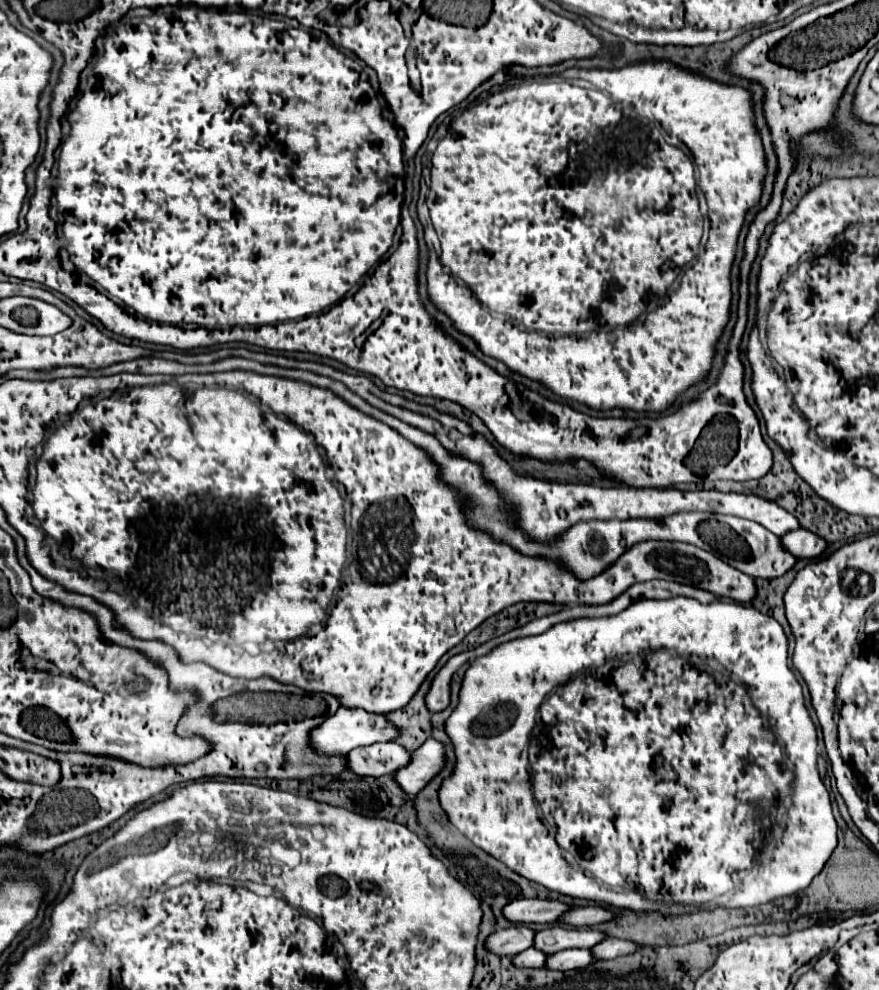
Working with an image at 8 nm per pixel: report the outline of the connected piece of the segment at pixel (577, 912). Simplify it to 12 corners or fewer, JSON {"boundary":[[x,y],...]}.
{"boundary":[[585,906],[567,912],[561,922],[595,926],[613,920],[605,906]]}

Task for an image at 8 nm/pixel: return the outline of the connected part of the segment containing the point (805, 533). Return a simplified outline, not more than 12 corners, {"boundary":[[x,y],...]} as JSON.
{"boundary":[[809,530],[781,538],[797,558],[817,558],[827,542]]}

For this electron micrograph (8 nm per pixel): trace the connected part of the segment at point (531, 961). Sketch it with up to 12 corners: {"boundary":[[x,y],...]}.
{"boundary":[[527,948],[513,958],[515,966],[545,968],[547,954]]}

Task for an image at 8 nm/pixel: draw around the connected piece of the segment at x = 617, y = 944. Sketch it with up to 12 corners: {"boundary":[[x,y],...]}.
{"boundary":[[605,938],[593,948],[597,960],[635,954],[641,944]]}

